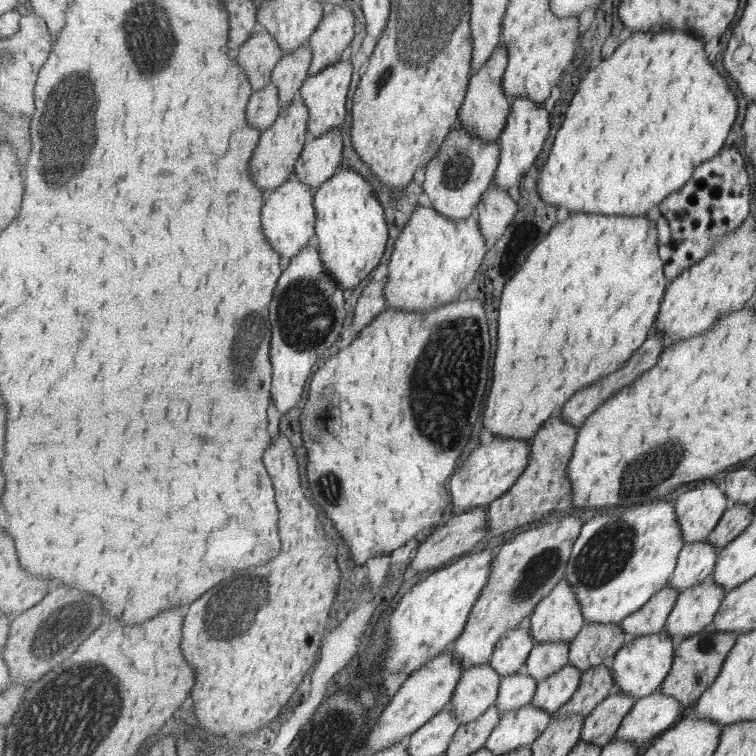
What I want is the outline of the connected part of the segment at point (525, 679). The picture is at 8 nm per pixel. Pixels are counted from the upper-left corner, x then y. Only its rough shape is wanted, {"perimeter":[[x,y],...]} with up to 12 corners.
{"perimeter":[[525,670],[502,680],[501,718],[531,703],[538,681]]}

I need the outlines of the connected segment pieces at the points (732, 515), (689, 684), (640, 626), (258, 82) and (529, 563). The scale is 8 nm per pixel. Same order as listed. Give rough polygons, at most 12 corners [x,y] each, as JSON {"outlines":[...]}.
{"outlines":[[[751,505],[728,508],[706,542],[720,551],[753,520]],[[738,632],[677,643],[663,695],[683,710],[698,703],[721,674]],[[668,585],[620,627],[631,636],[665,630],[679,595]],[[258,24],[236,58],[258,91],[285,54]],[[583,522],[523,531],[496,554],[466,629],[464,670],[566,578]]]}

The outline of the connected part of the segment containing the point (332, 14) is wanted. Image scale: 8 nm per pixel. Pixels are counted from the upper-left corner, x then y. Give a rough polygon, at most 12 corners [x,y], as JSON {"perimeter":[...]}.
{"perimeter":[[337,5],[309,40],[309,77],[345,58],[356,37],[354,10]]}

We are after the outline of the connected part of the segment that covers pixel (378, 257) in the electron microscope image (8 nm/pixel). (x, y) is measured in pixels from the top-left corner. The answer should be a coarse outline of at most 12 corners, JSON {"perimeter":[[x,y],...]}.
{"perimeter":[[341,167],[317,188],[315,243],[344,289],[382,270],[385,208]]}

